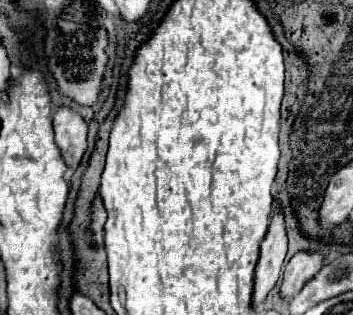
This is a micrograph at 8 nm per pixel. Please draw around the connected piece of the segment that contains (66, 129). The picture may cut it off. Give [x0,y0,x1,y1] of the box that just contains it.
[53,105,87,169]

